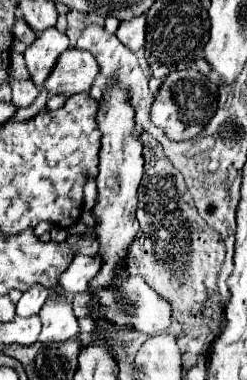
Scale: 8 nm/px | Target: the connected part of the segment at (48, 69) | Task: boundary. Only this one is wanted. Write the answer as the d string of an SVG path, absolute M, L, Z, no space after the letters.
M56 27L46 29L38 35L34 45L24 51L26 65L30 69L30 79L38 89L44 87L44 81L52 73L58 57L68 49L68 37L62 35Z

